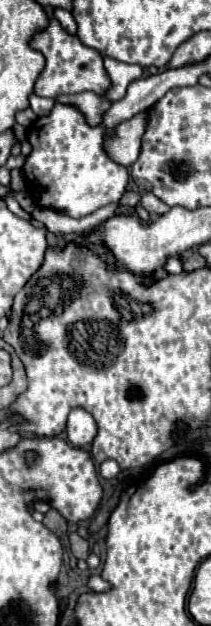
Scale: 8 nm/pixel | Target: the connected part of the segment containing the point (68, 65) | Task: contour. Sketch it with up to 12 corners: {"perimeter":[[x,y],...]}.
{"perimeter":[[55,18],[29,46],[45,56],[37,96],[111,88],[103,56]]}

